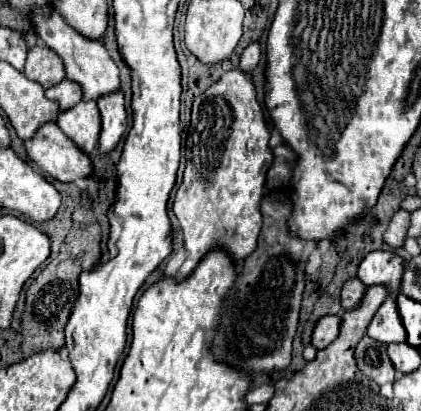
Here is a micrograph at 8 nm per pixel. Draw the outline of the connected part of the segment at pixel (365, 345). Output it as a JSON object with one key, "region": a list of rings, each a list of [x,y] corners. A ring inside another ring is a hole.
{"region":[[[365,335],[355,349],[355,361],[357,361],[359,369],[375,383],[385,385],[385,383],[395,381],[395,369],[387,357],[385,343],[379,343],[379,341],[371,339],[369,335]]]}

